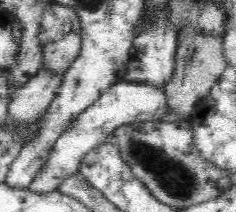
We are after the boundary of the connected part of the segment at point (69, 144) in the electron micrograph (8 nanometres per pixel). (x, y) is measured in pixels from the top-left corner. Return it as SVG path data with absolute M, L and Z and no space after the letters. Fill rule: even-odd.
M126 80L115 82L98 97L92 106L89 106L76 120L73 120L71 125L58 137L46 164L26 190L32 194L58 192L66 181L75 177L86 154L99 144L104 143L122 125L144 120L156 121L160 116L164 116L167 113L164 102L165 94L162 89Z

